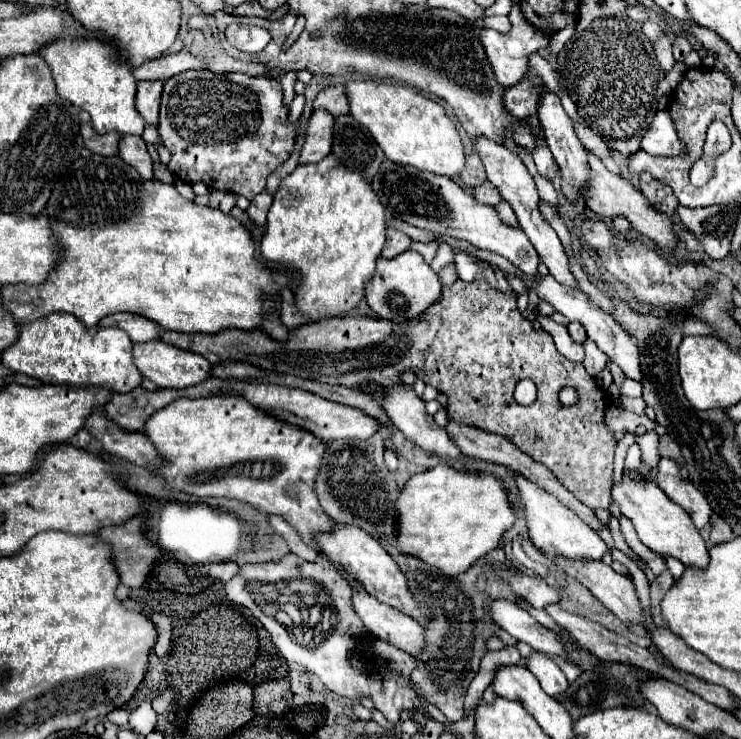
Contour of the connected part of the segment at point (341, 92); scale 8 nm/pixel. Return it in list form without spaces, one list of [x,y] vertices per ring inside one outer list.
[[[345,84],[329,86],[323,92],[319,92],[319,96],[313,102],[313,110],[317,110],[317,108],[329,110],[333,116],[349,114],[349,98],[345,94]]]

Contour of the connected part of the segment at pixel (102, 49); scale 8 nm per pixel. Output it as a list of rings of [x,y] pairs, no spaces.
[[[67,38],[47,44],[39,50],[39,54],[53,70],[57,94],[87,110],[91,116],[91,126],[97,134],[143,134],[145,120],[135,108],[135,78],[131,68],[127,68],[127,62],[121,60],[113,46],[99,40]]]

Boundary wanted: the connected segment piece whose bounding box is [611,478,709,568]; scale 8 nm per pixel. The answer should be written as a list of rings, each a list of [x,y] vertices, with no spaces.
[[[623,478],[621,484],[613,486],[611,498],[615,504],[619,504],[621,514],[633,522],[639,540],[649,550],[661,556],[673,556],[689,568],[705,568],[709,564],[709,546],[691,522],[691,516],[681,506],[671,502],[655,482],[637,484],[629,478]]]

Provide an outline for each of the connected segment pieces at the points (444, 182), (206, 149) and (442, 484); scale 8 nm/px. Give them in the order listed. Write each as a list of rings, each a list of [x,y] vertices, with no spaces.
[[[385,160],[371,184],[389,218],[397,218],[411,226],[431,230],[439,236],[451,234],[451,236],[463,238],[475,244],[477,248],[491,250],[505,256],[509,262],[519,266],[525,274],[537,274],[539,258],[533,244],[525,236],[525,232],[521,228],[505,224],[499,218],[495,206],[477,202],[467,190],[463,190],[451,178],[439,176],[433,172],[421,172],[413,166],[403,166],[403,164]]]
[[[187,70],[165,82],[159,114],[159,138],[171,152],[167,168],[185,182],[203,182],[211,190],[231,192],[253,200],[265,190],[267,176],[293,152],[299,124],[287,126],[289,108],[283,104],[283,88],[277,78],[249,76],[241,72],[213,74],[209,70]]]
[[[437,464],[427,472],[411,476],[405,488],[401,490],[401,496],[397,500],[397,510],[399,510],[399,536],[397,536],[399,550],[415,558],[421,558],[423,562],[443,570],[443,574],[449,576],[457,576],[465,572],[479,558],[495,550],[501,536],[513,526],[517,518],[501,480],[497,480],[489,472],[457,470],[447,464]]]

